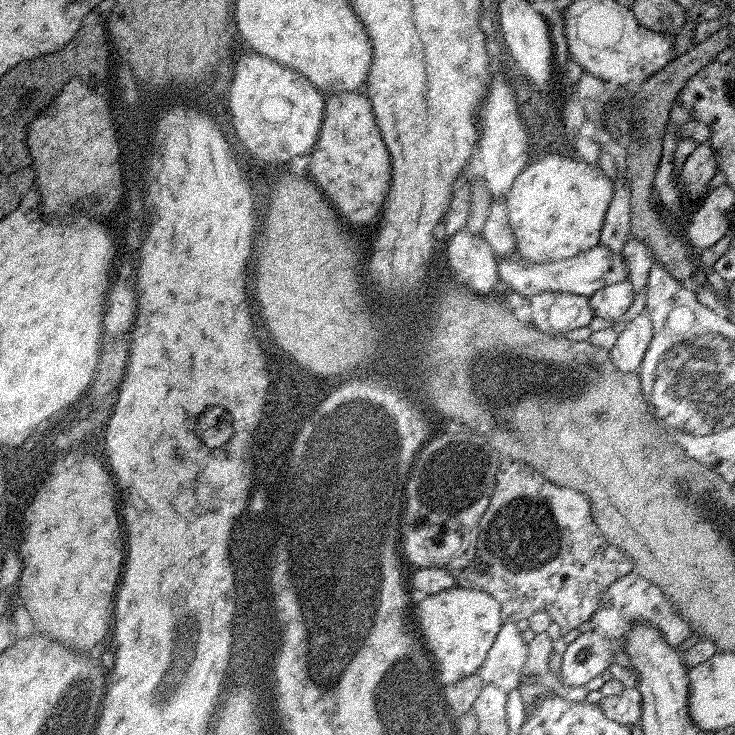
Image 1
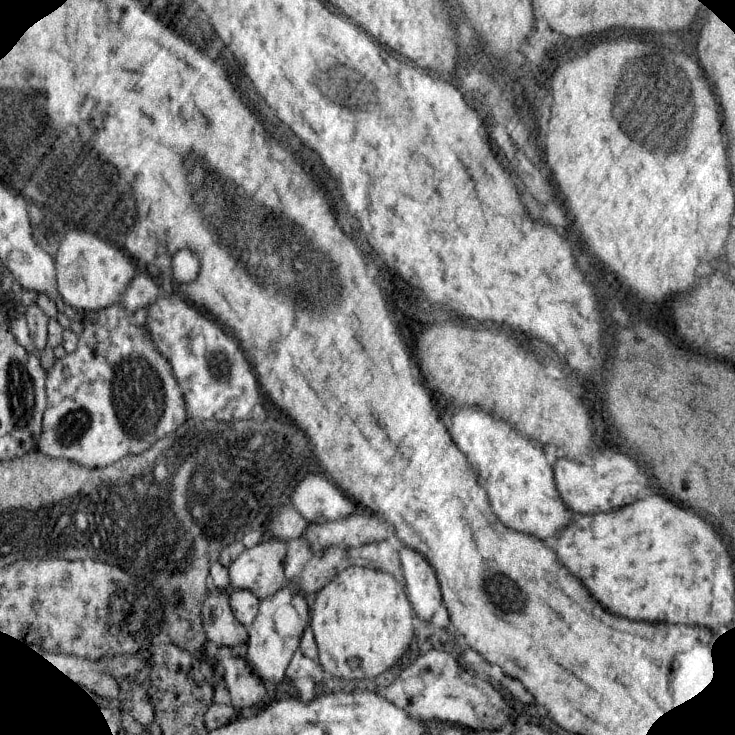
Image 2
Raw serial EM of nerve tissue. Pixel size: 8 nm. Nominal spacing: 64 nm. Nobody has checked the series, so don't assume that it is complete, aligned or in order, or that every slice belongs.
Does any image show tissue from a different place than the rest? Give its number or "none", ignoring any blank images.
none

